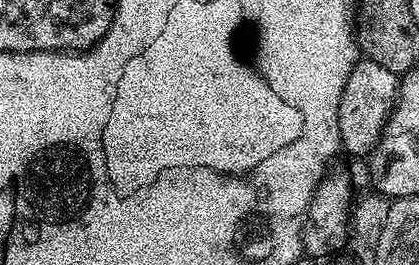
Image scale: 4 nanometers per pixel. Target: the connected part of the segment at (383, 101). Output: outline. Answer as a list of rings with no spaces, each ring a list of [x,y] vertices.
[[[369,58],[359,59],[354,73],[342,95],[342,146],[354,156],[369,157],[382,136],[382,129],[394,110],[394,101],[398,99],[399,73],[388,70]]]

